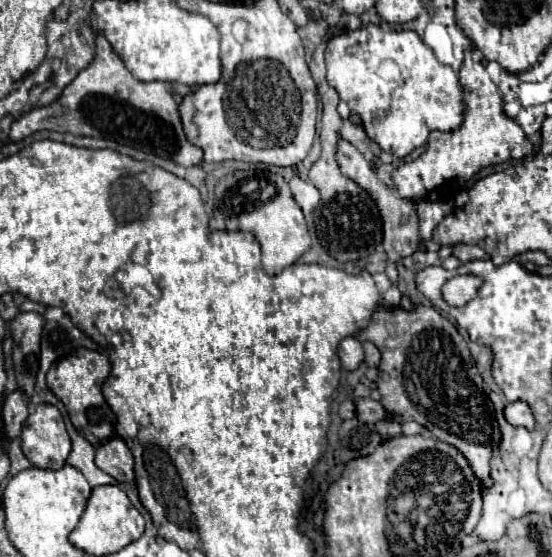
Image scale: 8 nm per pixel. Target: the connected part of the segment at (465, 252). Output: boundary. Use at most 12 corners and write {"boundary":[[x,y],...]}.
{"boundary":[[456,244],[454,252],[460,262],[474,258],[486,260],[486,252],[478,246]]}

